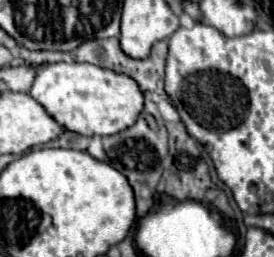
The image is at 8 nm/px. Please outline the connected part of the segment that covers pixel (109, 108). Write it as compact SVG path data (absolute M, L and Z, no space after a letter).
M80 62L46 64L36 74L36 80L30 88L30 94L48 110L48 114L62 128L76 132L76 134L82 134L82 136L108 136L108 134L122 132L122 130L134 126L136 118L144 110L144 94L134 78L130 78L128 74L122 74L122 72L114 72L114 70L96 66L96 64L88 64L88 62L82 62L82 64Z

